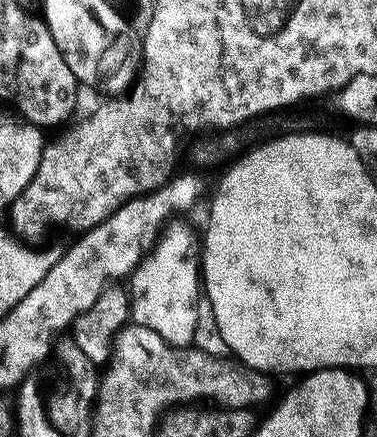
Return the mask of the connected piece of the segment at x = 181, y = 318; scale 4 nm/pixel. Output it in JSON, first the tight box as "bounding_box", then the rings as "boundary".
{"bounding_box":[130,221,202,348],"boundary":[[[172,221],[157,238],[156,246],[141,259],[130,276],[130,319],[133,324],[146,326],[164,338],[172,347],[187,348],[194,337],[195,321],[198,320],[198,301],[202,294],[202,243],[184,223]]]}

